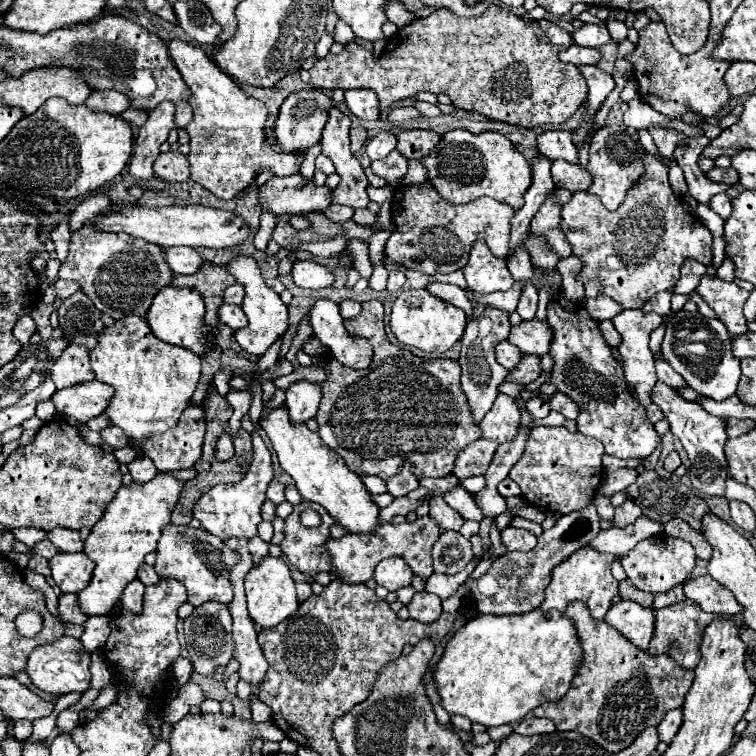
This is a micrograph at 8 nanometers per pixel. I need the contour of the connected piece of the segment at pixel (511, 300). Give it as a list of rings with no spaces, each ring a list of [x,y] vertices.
[[[516,281],[512,285],[512,289],[508,289],[508,291],[498,291],[498,293],[490,293],[490,295],[476,295],[476,301],[480,301],[482,305],[492,305],[492,307],[512,313],[512,311],[516,311],[520,295],[522,295],[522,283]]]

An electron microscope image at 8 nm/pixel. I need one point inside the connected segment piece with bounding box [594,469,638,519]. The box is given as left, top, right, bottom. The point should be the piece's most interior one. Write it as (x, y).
(613, 482)

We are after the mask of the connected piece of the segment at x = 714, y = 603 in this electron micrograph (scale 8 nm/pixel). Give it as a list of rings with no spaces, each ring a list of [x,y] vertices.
[[[710,575],[694,577],[684,583],[684,595],[698,603],[702,611],[716,613],[716,615],[738,615],[740,603],[732,597],[732,593],[714,581]]]

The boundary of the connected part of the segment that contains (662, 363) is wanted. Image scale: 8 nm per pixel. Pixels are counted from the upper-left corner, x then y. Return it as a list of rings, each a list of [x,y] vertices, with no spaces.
[[[660,355],[660,357],[654,357],[654,363],[656,363],[656,373],[658,373],[658,379],[666,385],[670,385],[672,389],[680,389],[684,387],[684,379],[674,373],[674,369],[668,365],[668,361]]]

